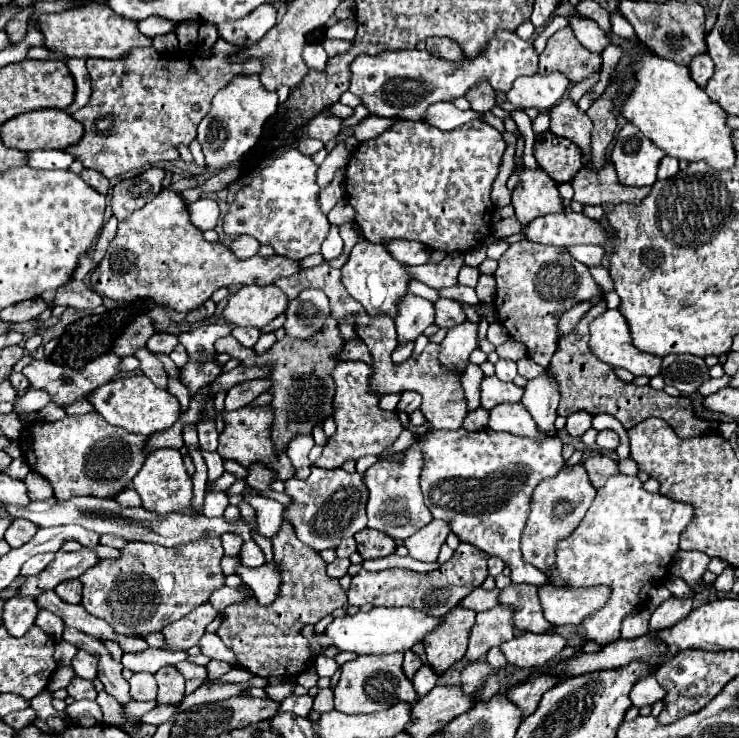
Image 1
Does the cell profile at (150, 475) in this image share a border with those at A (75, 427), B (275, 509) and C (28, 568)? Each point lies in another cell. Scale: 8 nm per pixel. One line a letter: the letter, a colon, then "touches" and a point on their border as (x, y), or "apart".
A: touches (140, 470)
B: apart
C: apart

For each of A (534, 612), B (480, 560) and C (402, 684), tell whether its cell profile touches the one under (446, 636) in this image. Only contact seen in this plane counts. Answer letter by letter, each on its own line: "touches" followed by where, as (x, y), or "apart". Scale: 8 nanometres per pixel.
A: apart
B: touches (450, 610)
C: apart

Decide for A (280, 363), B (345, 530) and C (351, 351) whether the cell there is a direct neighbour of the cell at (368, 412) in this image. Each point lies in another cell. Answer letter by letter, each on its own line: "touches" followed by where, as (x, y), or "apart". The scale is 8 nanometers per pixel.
A: touches (333, 387)
B: touches (326, 468)
C: touches (356, 360)

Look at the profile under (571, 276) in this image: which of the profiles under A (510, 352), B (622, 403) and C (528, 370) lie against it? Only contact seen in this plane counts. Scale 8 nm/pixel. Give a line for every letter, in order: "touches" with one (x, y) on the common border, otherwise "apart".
A: touches (522, 343)
B: touches (553, 353)
C: touches (535, 361)

